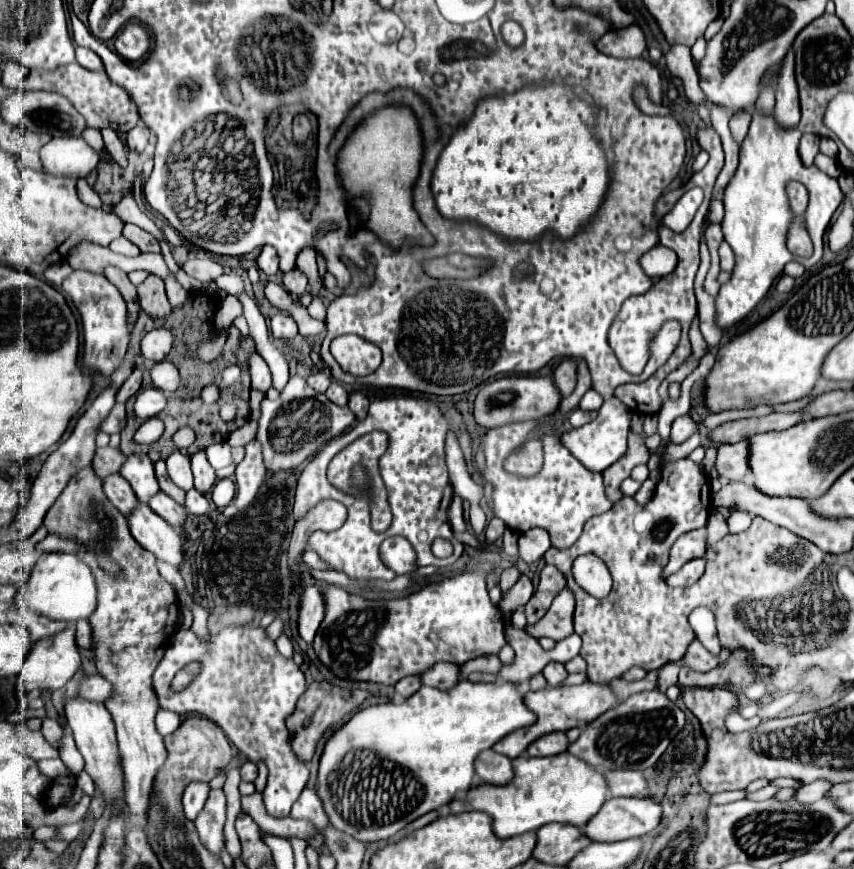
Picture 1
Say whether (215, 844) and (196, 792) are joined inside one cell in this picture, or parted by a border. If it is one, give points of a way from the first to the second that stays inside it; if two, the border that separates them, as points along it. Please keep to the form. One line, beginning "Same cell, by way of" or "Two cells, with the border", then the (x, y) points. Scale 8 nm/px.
Two cells, with the border (194, 822), (195, 819), (199, 816), (201, 809), (203, 809), (205, 803), (207, 802), (210, 789)

